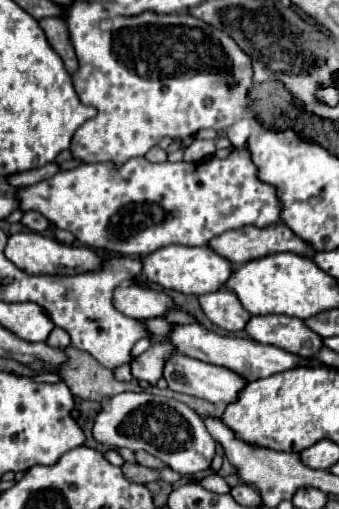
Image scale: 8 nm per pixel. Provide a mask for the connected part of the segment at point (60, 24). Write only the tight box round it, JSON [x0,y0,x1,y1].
[39,18,79,74]

